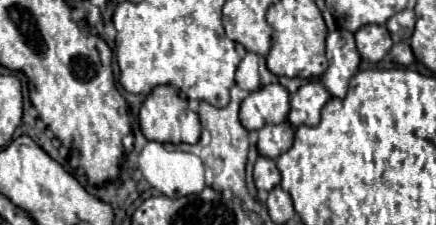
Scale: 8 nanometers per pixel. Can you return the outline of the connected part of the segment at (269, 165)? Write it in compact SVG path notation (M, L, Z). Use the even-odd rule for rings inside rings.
M259 156L257 162L255 162L255 168L253 168L253 180L255 180L255 186L257 186L261 196L271 192L275 186L279 186L281 174L275 166L275 160Z

